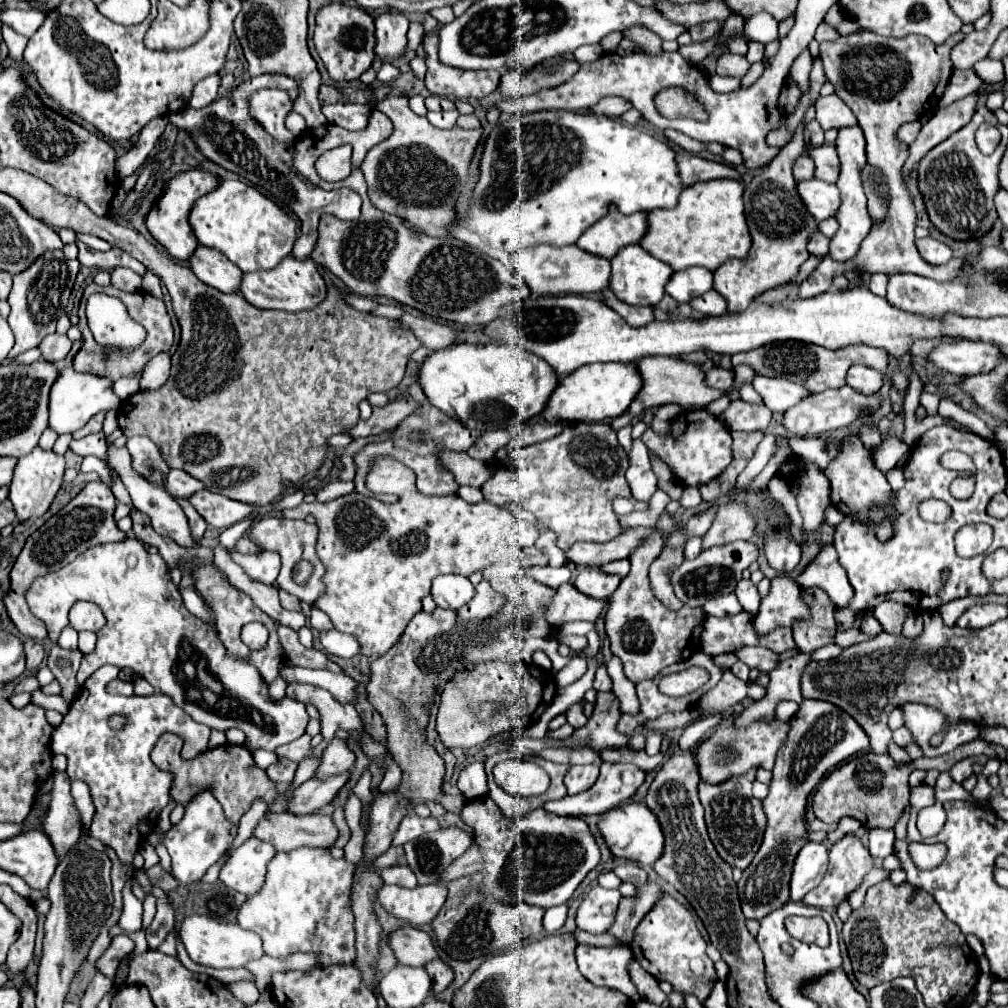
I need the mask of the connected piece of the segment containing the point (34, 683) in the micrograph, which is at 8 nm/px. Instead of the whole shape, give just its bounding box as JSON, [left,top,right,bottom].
[14,676,40,694]

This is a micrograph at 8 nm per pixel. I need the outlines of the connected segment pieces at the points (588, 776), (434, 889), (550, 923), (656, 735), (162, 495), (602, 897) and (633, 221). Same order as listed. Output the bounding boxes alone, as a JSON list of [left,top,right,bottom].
[[564,764,600,794],[378,884,446,926],[544,906,568,934],[644,732,663,756],[108,446,196,548],[576,886,622,934],[578,212,648,258]]

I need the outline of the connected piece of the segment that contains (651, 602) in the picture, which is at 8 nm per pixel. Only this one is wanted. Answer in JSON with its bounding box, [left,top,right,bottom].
[604,536,704,684]

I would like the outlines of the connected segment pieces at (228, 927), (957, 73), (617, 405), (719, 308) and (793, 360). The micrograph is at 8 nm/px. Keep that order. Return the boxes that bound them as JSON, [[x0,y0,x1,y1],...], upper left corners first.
[[180,916,264,968],[938,70,982,106],[542,362,642,422],[690,290,726,316],[732,340,888,392]]

